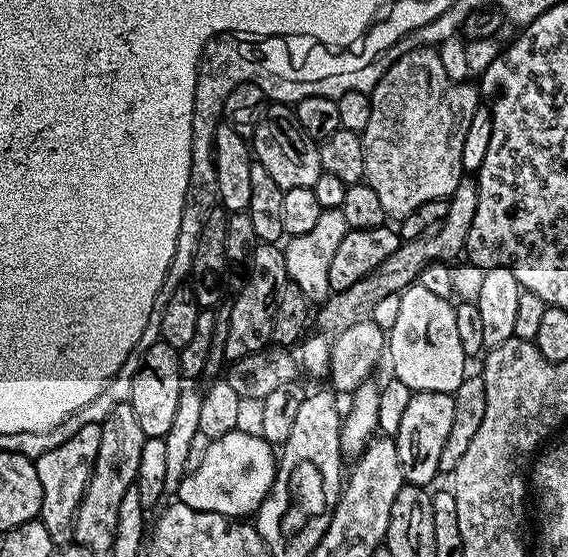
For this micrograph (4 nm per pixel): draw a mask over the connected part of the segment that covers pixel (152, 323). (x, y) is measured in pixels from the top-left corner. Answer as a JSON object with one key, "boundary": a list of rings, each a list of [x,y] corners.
{"boundary":[[[197,119],[193,128],[193,134],[197,136],[197,151],[191,149],[191,173],[187,185],[187,197],[183,201],[181,220],[179,221],[179,237],[175,245],[175,257],[171,257],[171,265],[167,269],[167,277],[155,297],[155,305],[151,309],[151,317],[147,317],[147,329],[143,329],[143,337],[135,345],[135,349],[129,354],[128,366],[136,369],[141,366],[141,359],[151,349],[151,345],[162,342],[161,330],[163,329],[163,317],[167,314],[167,305],[175,293],[182,290],[181,283],[190,278],[193,270],[193,254],[199,241],[199,233],[203,233],[203,225],[207,225],[207,216],[211,209],[219,206],[217,194],[219,185],[215,177],[215,165],[209,167],[209,161],[213,158],[213,133],[215,123],[213,119]]]}

